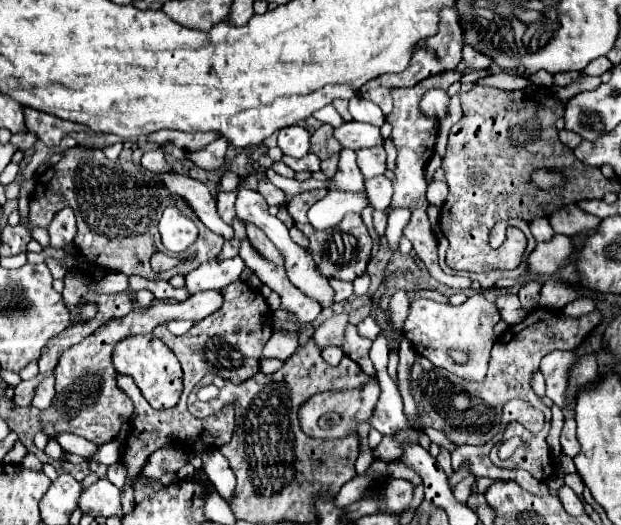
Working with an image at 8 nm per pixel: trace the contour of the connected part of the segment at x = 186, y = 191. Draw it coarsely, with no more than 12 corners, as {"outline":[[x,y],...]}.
{"outline":[[159,173],[173,195],[181,195],[217,235],[233,239],[219,219],[215,197],[197,179]]}

